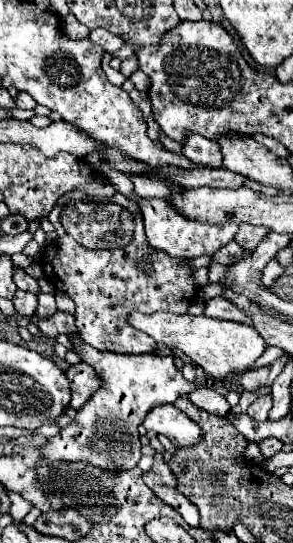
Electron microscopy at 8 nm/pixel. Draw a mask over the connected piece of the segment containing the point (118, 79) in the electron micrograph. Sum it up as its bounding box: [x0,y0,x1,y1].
[101,53,126,86]

